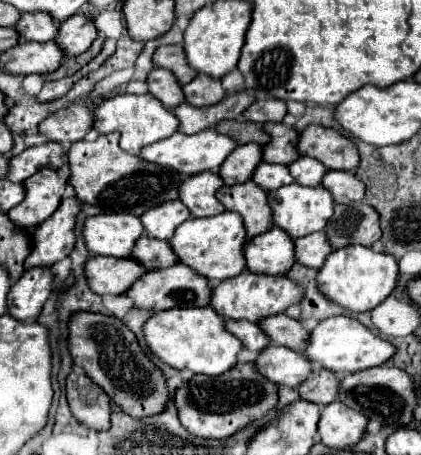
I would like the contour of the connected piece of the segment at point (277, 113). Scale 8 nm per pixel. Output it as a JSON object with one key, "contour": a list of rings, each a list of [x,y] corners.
{"contour":[[[268,99],[268,101],[254,101],[244,117],[254,121],[254,123],[268,123],[268,121],[282,121],[286,115],[286,103],[278,99]]]}

